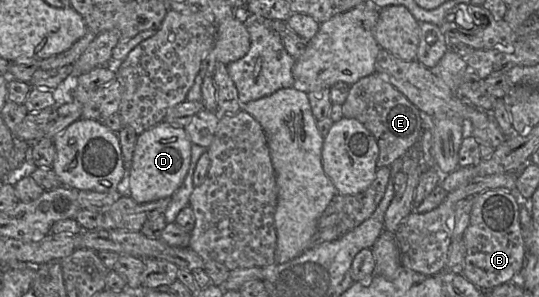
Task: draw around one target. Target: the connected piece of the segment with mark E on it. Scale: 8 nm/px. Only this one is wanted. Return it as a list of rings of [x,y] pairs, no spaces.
[[[377,72],[350,86],[342,111],[343,117],[358,120],[376,139],[379,148],[377,169],[390,167],[396,159],[406,155],[422,134],[420,110]]]

